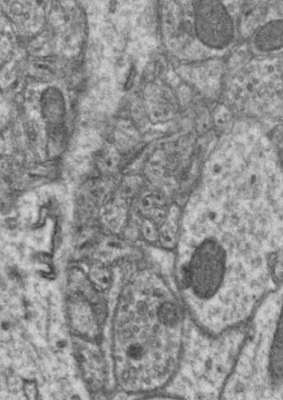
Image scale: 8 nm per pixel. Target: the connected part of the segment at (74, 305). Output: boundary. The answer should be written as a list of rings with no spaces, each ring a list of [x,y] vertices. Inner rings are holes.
[[[68,298],[67,313],[74,334],[89,340],[99,339],[101,326],[95,318],[92,305],[87,300]]]

